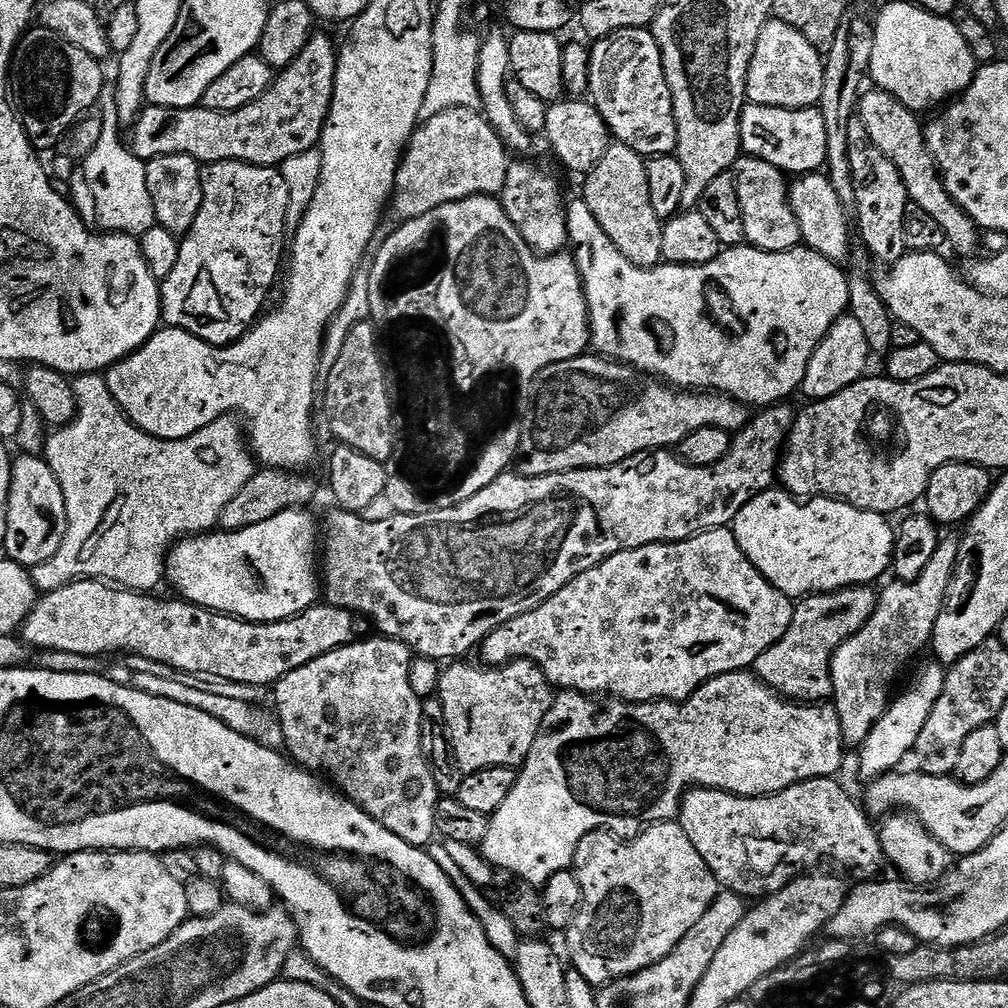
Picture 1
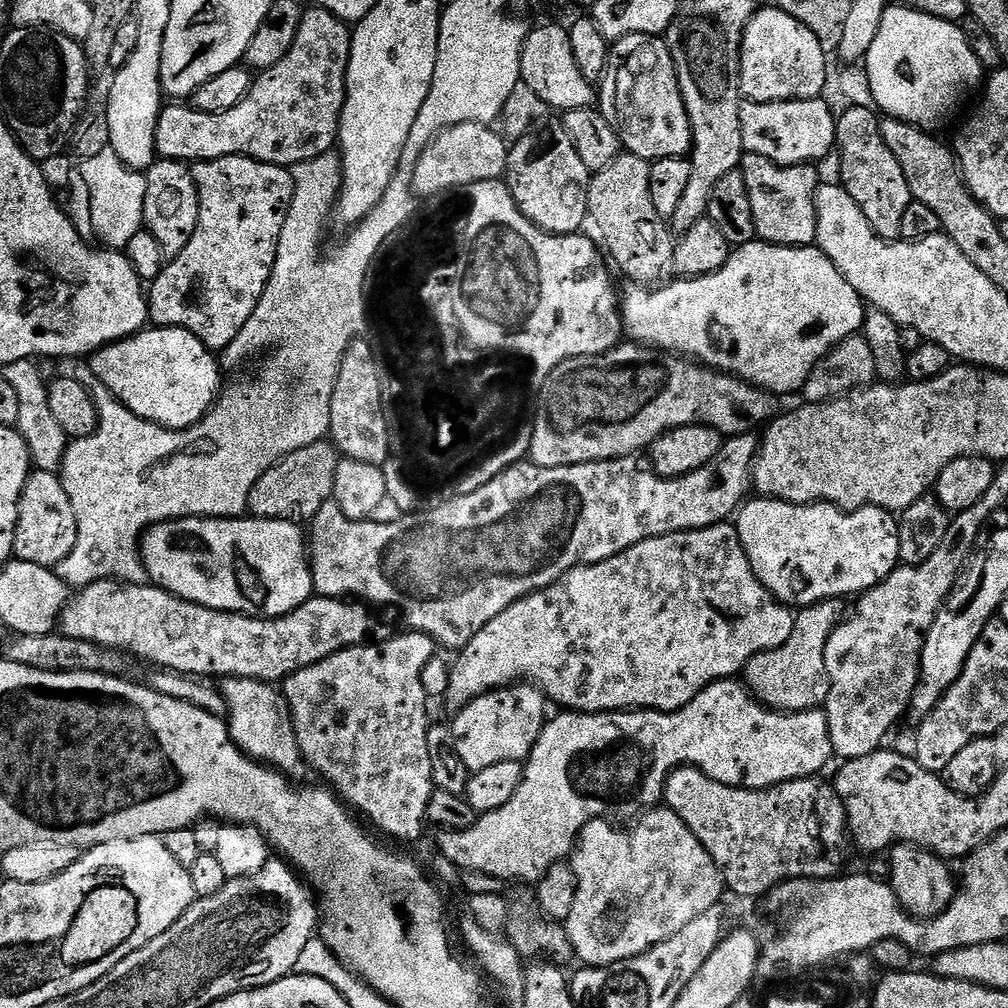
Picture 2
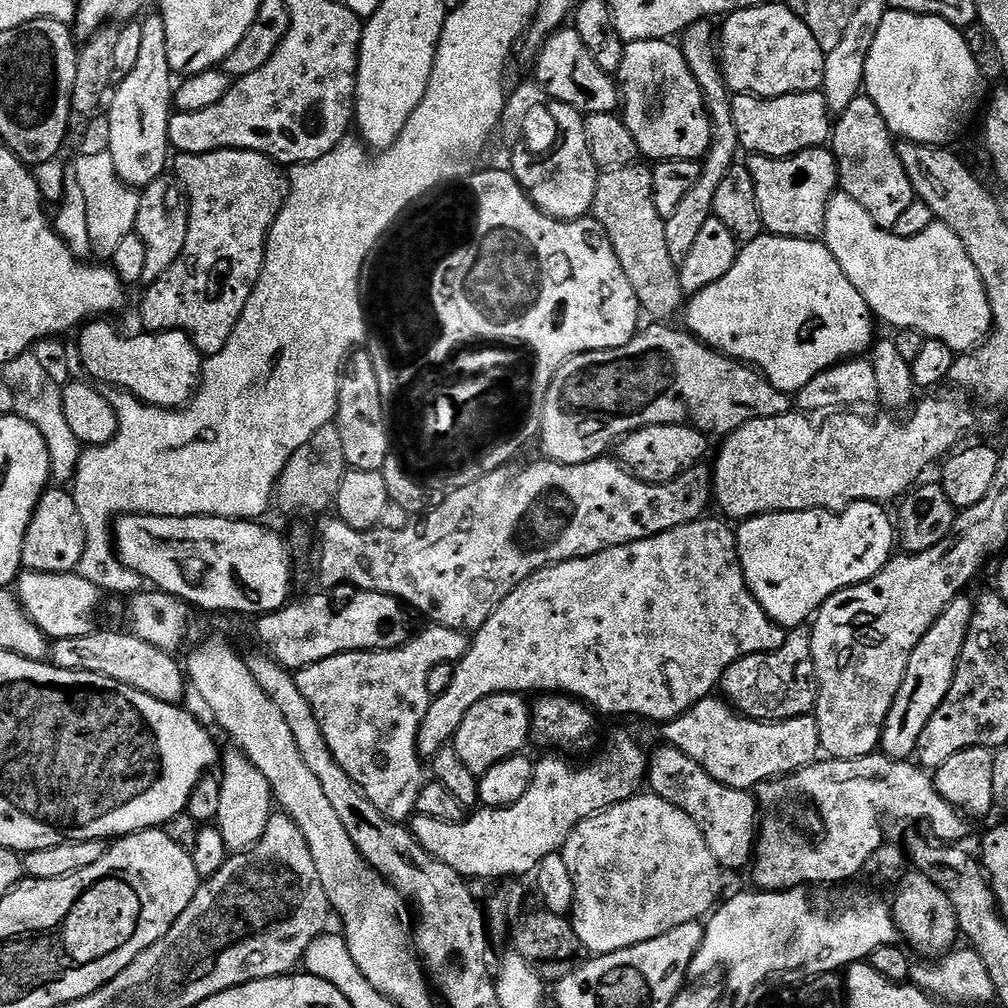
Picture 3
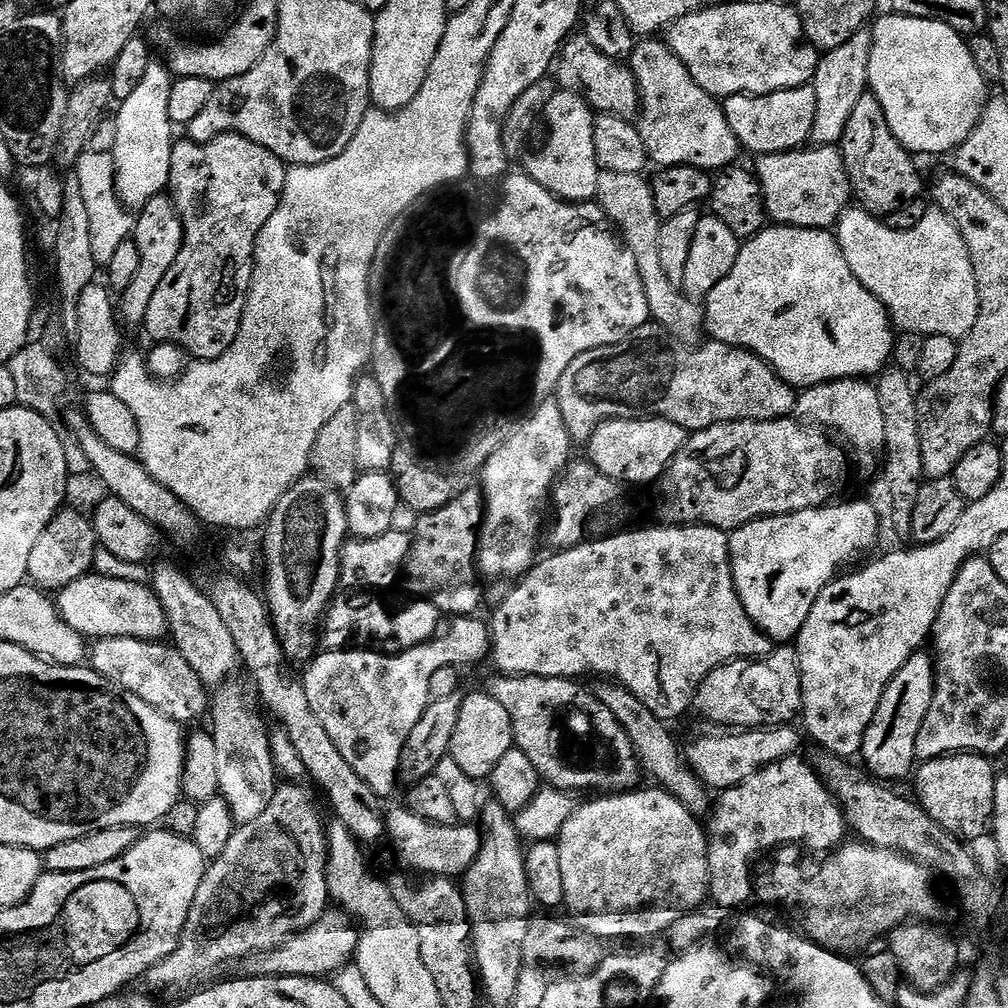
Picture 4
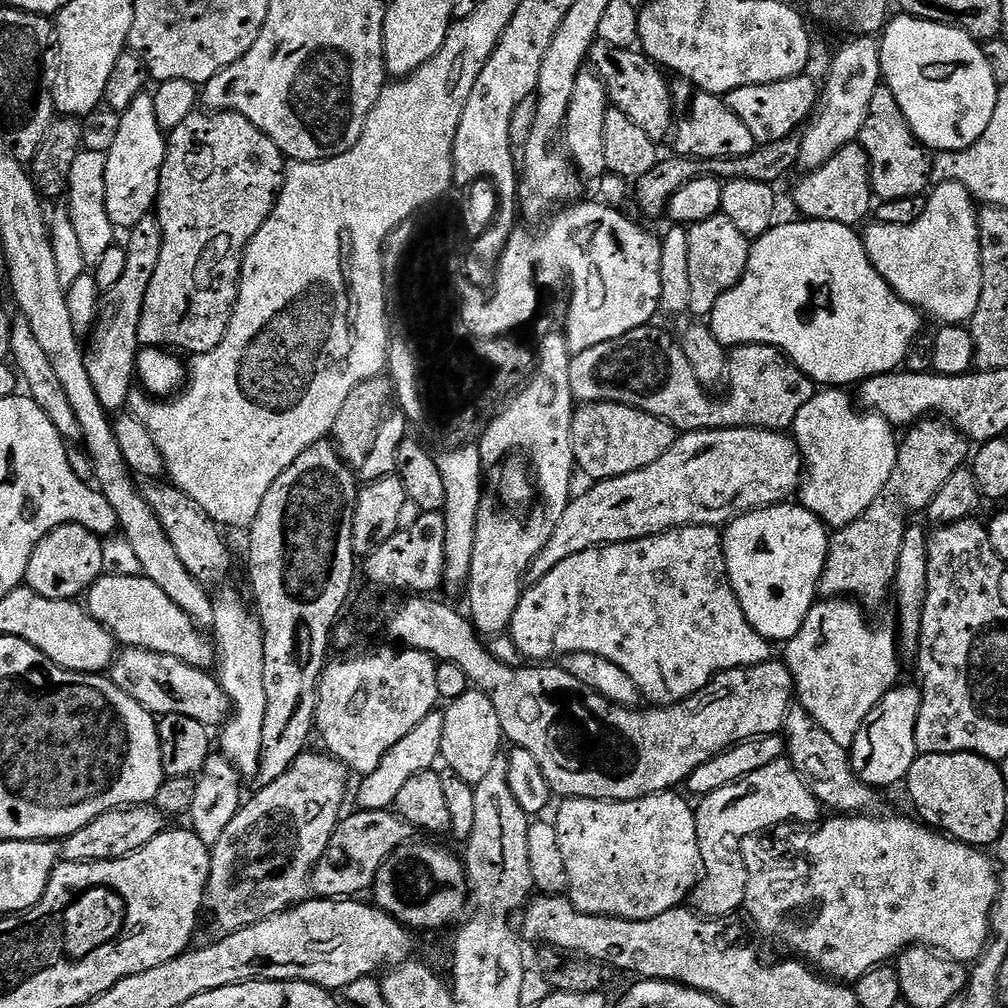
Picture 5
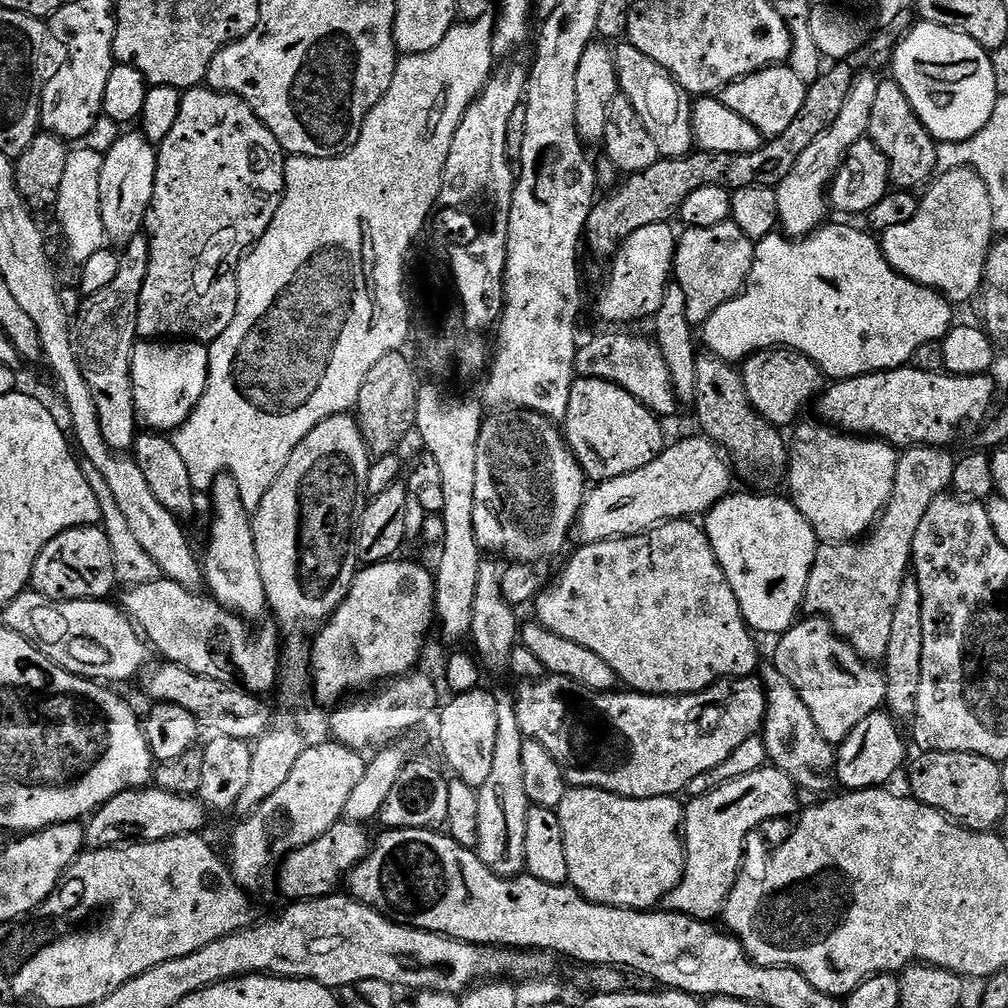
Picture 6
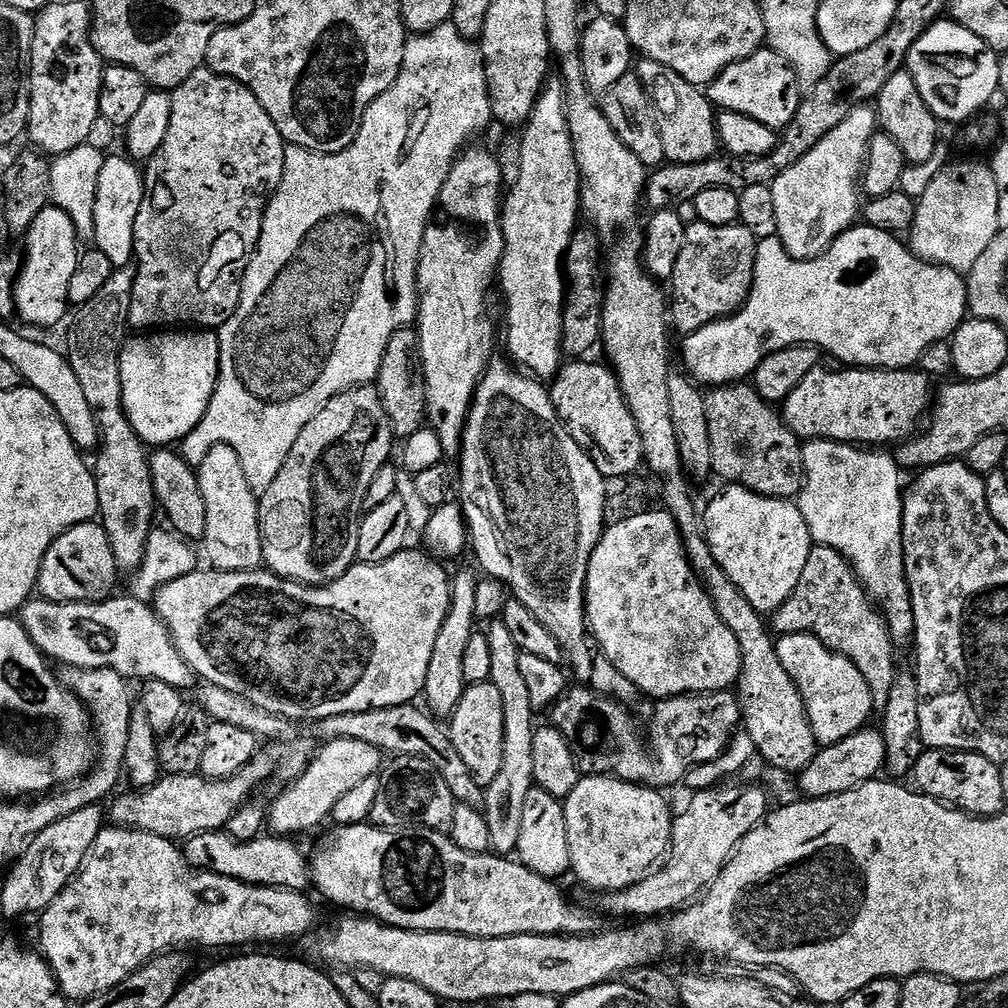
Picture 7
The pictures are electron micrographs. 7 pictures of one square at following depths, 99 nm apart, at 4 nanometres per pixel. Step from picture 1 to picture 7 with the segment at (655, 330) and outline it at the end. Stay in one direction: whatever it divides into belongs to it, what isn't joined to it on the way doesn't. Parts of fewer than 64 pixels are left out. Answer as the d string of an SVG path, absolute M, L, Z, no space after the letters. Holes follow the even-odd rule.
M861 223L859 226L847 228L844 233L836 239L829 248L813 260L795 260L784 248L783 242L777 235L759 241L756 246L756 261L754 262L754 278L752 289L744 307L732 316L722 320L715 320L698 329L697 332L687 333L683 337L684 345L680 348L680 356L684 359L683 371L696 381L697 385L719 386L721 384L735 384L744 382L755 373L756 367L760 365L770 354L774 354L783 348L793 348L796 344L810 344L820 349L821 353L833 356L841 360L841 365L854 368L891 368L893 370L908 370L919 365L922 354L931 344L939 344L947 341L960 329L966 317L969 315L968 294L966 280L961 273L953 268L943 268L941 264L929 264L920 256L910 251L909 245L903 239L891 236L886 230L874 230L869 224Z

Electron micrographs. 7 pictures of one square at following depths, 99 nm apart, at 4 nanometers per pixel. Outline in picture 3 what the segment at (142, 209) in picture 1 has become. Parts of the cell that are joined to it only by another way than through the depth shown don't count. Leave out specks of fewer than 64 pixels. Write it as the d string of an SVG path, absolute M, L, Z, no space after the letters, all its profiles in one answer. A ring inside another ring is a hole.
M107 151L93 156L77 155L74 163L79 185L82 186L83 196L86 197L91 255L100 259L97 260L100 262L111 261L114 250L126 239L126 234L136 231L140 192L122 182L122 178L118 178L118 170L114 170L114 158Z

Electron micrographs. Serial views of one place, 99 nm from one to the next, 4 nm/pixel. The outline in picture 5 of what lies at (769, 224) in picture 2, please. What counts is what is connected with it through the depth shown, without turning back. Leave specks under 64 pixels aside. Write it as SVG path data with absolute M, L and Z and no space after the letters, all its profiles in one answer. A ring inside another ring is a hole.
M859 142L842 146L842 150L838 150L838 154L830 158L830 162L820 168L805 171L803 175L792 192L792 200L801 217L853 226L863 225L869 219L867 216L870 216L874 208L870 166L866 150Z

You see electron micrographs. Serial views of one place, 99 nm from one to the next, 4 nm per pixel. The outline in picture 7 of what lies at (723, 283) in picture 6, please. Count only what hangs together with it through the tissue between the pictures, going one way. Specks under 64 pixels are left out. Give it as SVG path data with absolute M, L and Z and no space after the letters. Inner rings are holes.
M699 222L689 223L686 227L686 242L682 242L682 254L678 254L678 266L670 281L670 324L680 334L697 332L702 326L712 324L739 312L748 300L754 278L757 239L750 230L738 222L730 226L710 226Z

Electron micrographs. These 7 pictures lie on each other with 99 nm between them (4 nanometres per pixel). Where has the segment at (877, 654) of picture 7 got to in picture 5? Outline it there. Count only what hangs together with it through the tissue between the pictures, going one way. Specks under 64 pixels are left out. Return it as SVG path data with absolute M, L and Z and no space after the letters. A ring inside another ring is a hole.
M943 418L916 421L898 444L898 458L890 482L866 506L857 520L835 529L828 538L828 553L820 575L819 595L824 598L851 598L871 610L893 591L893 580L902 549L903 534L910 523L908 508L926 510L934 502L934 494L946 486L946 478L970 460L970 441L955 424Z

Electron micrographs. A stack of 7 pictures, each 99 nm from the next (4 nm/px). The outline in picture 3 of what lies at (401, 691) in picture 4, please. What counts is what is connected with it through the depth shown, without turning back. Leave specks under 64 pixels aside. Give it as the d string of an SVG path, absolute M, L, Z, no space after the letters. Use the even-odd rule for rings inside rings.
M429 623L427 627L422 629L417 636L415 633L407 644L401 644L398 648L382 650L381 652L362 651L338 654L334 658L326 658L322 662L312 664L309 668L299 669L295 673L298 690L302 690L302 694L306 694L306 702L310 702L310 706L314 710L314 718L318 718L318 726L322 726L322 734L326 738L326 746L330 746L330 754L334 754L338 766L342 766L342 770L346 770L346 774L350 774L352 781L362 789L370 802L374 802L374 806L378 806L378 810L382 810L382 814L386 814L386 818L401 822L407 821L416 812L418 794L426 783L426 777L424 777L424 772L426 776L426 768L422 763L420 753L416 750L416 743L418 742L418 730L422 726L422 718L426 718L426 710L434 699L428 693L430 670L434 670L434 666L442 666L443 664L455 665L468 653L468 645L470 643L469 637L465 633L459 632L456 628L447 628L441 624L433 623Z

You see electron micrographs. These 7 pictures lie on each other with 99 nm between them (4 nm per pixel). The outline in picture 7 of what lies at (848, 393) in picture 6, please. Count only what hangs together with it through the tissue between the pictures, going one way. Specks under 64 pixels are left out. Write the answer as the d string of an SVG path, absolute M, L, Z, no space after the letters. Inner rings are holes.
M818 366L813 372L806 374L802 383L782 401L784 425L799 436L801 441L837 440L853 446L899 446L917 435L918 429L925 423L930 412L930 380L923 372L851 366L840 370L844 372L831 372L824 367Z

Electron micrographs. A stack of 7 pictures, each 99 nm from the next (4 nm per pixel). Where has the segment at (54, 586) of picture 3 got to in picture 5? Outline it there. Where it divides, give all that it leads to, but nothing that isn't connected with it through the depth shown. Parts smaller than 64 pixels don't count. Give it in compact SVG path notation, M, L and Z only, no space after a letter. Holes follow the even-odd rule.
M146 575L101 576L86 593L86 607L91 616L103 624L124 648L145 648L173 656L195 668L208 670L213 667L213 641L209 637L207 640L186 610L182 610L178 602L162 590L162 586L154 586Z

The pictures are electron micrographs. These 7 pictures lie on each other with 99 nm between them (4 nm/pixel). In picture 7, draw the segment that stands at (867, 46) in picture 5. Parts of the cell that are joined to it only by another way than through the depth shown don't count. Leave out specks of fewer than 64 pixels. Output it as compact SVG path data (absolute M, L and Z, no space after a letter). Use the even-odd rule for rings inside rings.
M855 108L839 126L834 126L802 162L794 162L774 183L774 214L778 218L776 235L795 260L820 256L847 228L857 223L862 212L862 173L868 147L878 131L876 109Z

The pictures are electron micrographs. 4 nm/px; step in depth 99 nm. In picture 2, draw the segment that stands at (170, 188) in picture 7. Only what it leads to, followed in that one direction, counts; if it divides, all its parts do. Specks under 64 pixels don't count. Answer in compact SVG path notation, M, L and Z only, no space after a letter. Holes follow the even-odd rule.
M249 156L201 160L193 163L191 170L200 199L198 226L186 250L171 257L158 278L151 281L146 292L148 318L155 327L185 328L187 332L197 336L207 348L226 350L230 342L238 338L250 314L254 314L254 306L258 306L274 270L278 242L282 238L282 226L292 205L292 174L287 167L267 164Z

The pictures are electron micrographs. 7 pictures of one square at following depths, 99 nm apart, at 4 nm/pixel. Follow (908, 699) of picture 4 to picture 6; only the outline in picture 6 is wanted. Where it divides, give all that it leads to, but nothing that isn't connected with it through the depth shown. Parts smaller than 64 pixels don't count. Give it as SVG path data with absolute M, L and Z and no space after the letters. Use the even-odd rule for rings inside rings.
M887 710L870 714L858 722L858 726L854 726L852 733L836 748L836 778L841 789L859 790L887 785L887 780L900 767L900 771L905 767L904 755L907 754L909 745L905 733L904 736L900 733L899 726L896 717Z

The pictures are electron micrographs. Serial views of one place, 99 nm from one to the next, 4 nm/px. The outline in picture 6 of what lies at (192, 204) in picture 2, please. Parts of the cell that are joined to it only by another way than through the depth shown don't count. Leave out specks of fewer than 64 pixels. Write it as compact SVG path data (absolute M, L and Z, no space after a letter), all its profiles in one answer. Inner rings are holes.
M141 234L129 244L123 245L118 262L118 274L98 294L87 297L70 320L70 346L74 348L74 358L82 368L82 375L90 386L90 394L94 396L94 407L98 409L98 422L102 422L102 438L116 452L128 452L136 443L138 435L138 417L134 402L134 386L132 385L132 352L135 350L138 337L136 319L138 318L138 302L142 298L142 286L146 282L146 274L150 270L150 246L147 235Z

